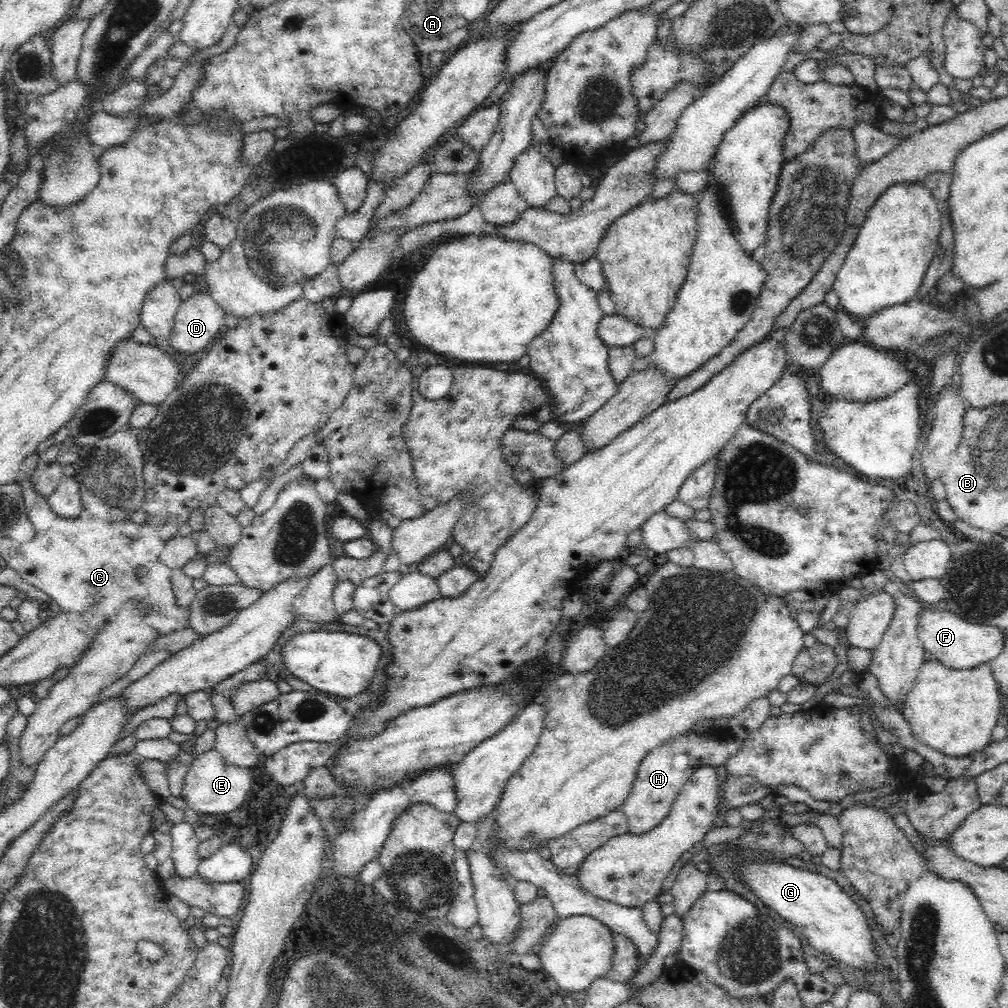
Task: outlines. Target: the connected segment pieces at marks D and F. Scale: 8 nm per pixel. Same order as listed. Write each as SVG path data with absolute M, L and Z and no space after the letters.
M194 293L190 298L182 300L175 313L175 320L170 336L164 342L180 354L196 354L206 352L208 347L221 335L223 331L224 310L208 293Z
M923 606L918 614L917 637L933 659L944 667L956 670L976 668L990 663L1004 652L1006 637L1001 628L992 625L976 624L964 620L946 608Z

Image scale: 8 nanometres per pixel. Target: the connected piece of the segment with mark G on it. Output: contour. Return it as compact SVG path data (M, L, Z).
M744 862L742 878L760 900L782 918L800 928L808 943L818 952L844 963L852 971L879 971L879 958L871 933L860 907L835 881L822 874L786 866L780 862Z

